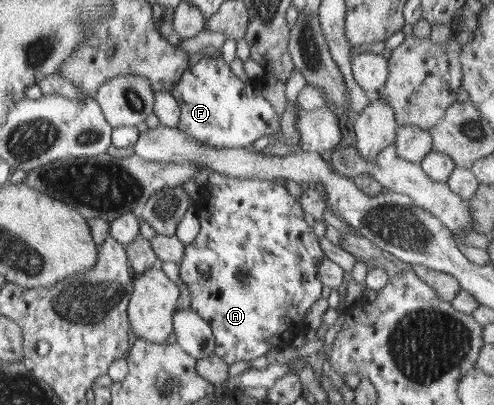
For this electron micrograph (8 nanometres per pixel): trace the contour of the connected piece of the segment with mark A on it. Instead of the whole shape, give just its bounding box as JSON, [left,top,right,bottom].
[179,172,326,366]

